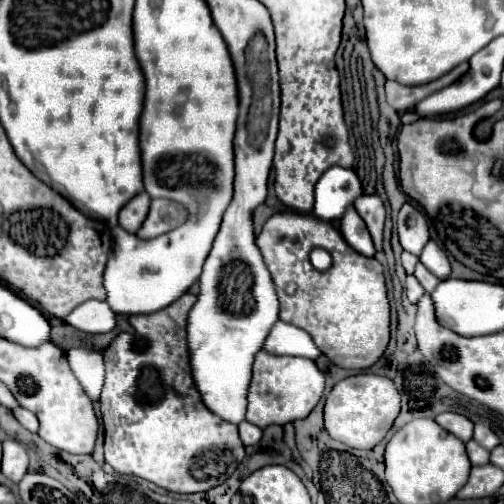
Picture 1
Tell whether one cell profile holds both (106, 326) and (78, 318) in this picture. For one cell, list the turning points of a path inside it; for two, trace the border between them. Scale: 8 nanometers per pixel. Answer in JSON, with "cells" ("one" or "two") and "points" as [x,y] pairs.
{"cells":"one","points":[[92,323]]}

